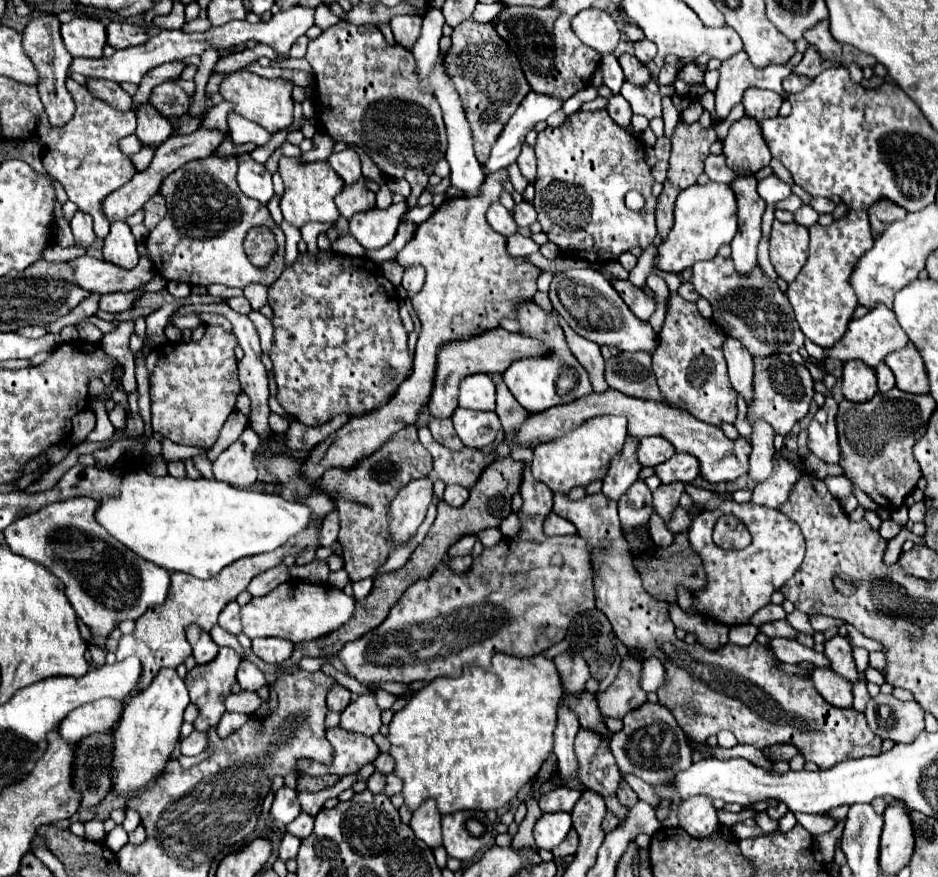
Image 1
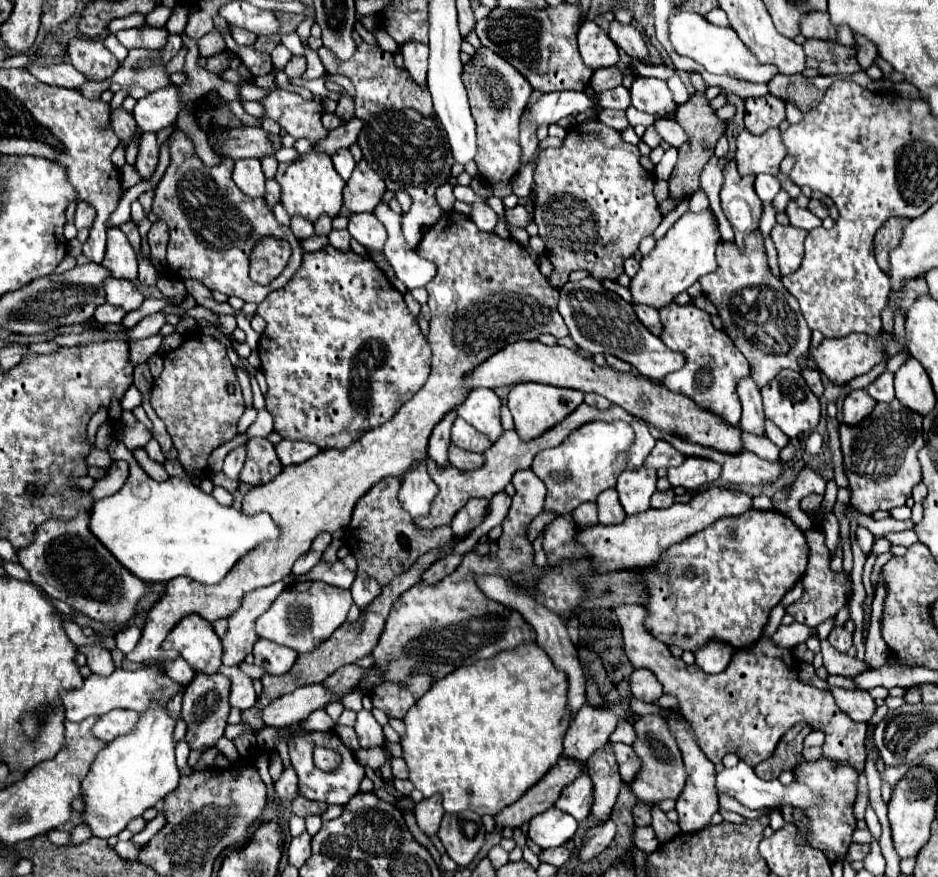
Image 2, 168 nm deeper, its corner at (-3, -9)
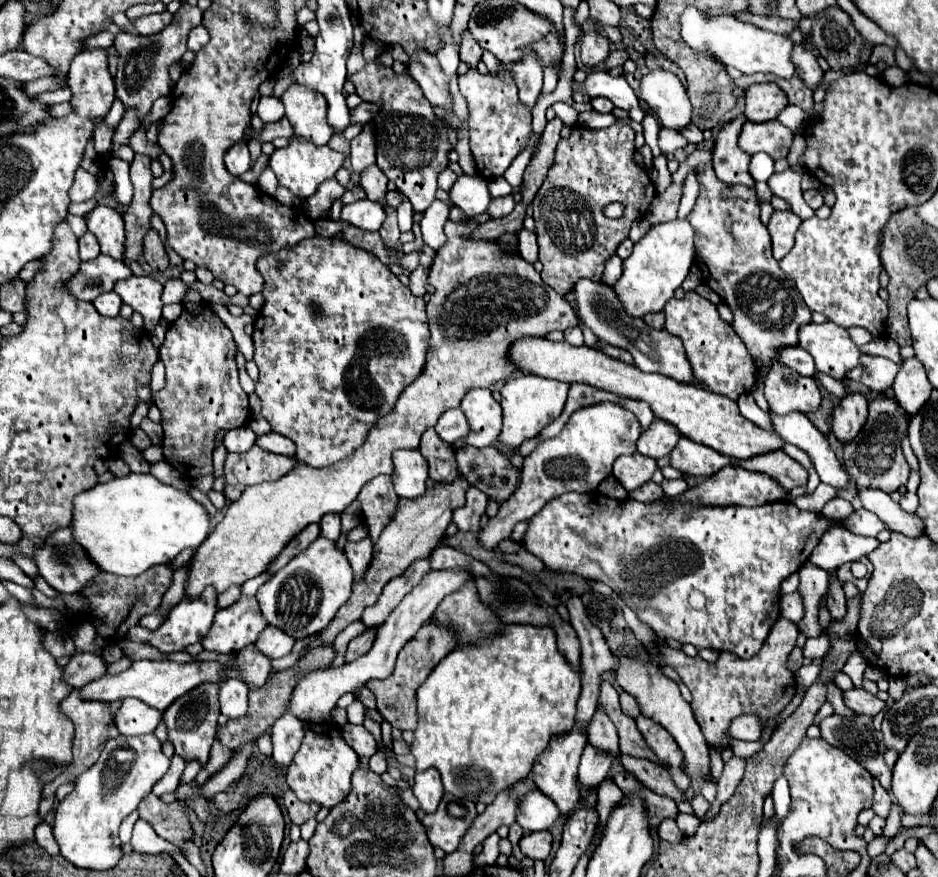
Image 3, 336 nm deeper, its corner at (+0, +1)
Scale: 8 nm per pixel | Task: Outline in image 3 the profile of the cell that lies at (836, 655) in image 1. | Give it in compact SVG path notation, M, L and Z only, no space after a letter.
M837 578L829 584L827 610L829 610L829 614L831 614L831 620L843 620L843 616L845 616L845 612L847 612L845 594L843 594L843 588L841 588L841 584L839 584Z

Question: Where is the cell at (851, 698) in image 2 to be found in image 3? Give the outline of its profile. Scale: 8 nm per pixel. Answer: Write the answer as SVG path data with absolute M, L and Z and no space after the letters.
M851 688L843 692L845 696L845 704L857 712L857 714L867 714L867 716L875 716L885 708L885 702L881 702L877 696L871 696L869 692L865 692L863 688Z

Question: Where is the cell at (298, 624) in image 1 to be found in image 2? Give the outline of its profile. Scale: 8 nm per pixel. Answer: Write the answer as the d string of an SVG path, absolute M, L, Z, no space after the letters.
M318 580L296 582L290 584L288 590L284 590L276 598L276 602L272 602L270 610L256 620L256 632L260 638L278 642L300 654L312 652L318 644L326 642L336 628L340 628L346 622L350 606L352 606L350 590L342 590Z

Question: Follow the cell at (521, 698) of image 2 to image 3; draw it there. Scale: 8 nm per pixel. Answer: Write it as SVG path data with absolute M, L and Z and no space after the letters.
M511 624L497 640L485 640L477 648L455 648L417 690L417 730L411 742L415 770L437 768L445 792L491 804L497 792L529 776L553 732L561 732L561 728L569 728L575 722L579 696L581 680L557 650L553 628Z

